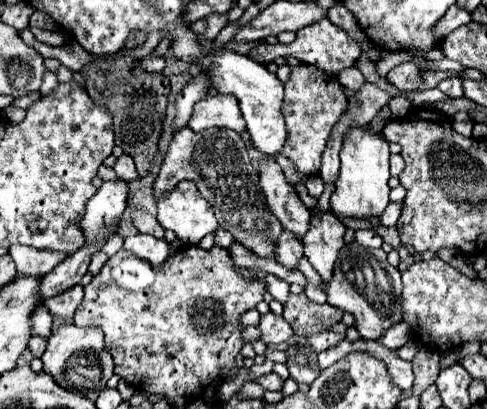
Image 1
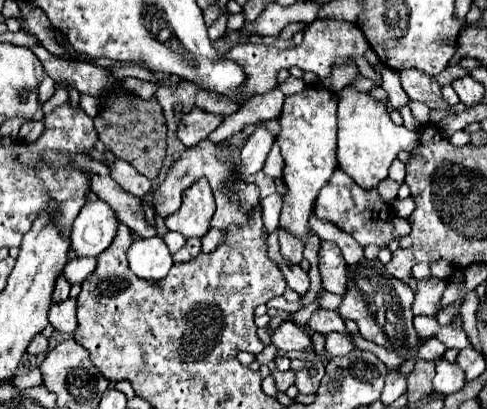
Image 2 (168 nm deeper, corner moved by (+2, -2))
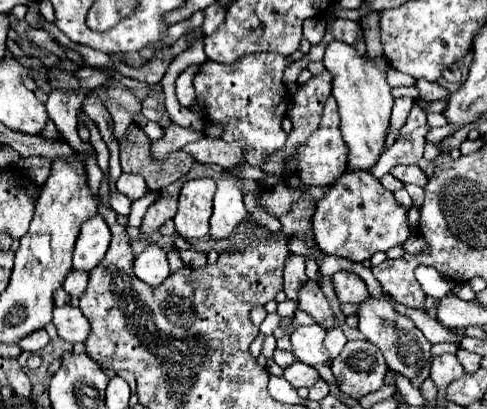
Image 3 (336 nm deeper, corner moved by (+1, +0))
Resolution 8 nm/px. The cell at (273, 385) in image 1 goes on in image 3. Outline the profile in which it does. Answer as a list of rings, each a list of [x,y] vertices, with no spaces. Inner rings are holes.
[[[295,362],[293,366],[285,368],[285,380],[293,386],[293,388],[311,388],[317,380],[319,380],[319,374],[315,368],[309,368],[307,364],[301,364],[301,362]]]

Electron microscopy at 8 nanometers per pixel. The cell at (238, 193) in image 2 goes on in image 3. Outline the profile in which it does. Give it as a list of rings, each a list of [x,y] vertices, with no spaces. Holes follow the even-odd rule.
[[[159,196],[149,206],[149,210],[143,218],[143,224],[141,224],[141,232],[153,232],[161,224],[165,224],[169,218],[173,218],[177,212],[177,204],[179,204],[177,196]]]

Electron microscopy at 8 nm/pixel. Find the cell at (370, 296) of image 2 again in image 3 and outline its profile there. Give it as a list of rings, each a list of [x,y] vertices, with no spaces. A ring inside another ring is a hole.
[[[389,294],[381,298],[369,296],[367,300],[363,300],[359,304],[357,318],[359,318],[359,332],[365,336],[365,340],[373,342],[383,352],[391,370],[397,370],[403,376],[413,378],[429,360],[431,344],[427,342],[423,332],[413,324],[411,318],[401,316],[397,310],[393,310],[393,298]]]

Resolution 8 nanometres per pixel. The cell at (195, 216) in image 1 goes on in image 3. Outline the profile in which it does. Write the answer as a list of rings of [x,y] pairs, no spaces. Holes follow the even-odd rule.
[[[213,178],[187,180],[183,184],[179,194],[179,210],[173,222],[175,222],[175,230],[185,240],[197,240],[209,232],[213,196],[215,196]]]

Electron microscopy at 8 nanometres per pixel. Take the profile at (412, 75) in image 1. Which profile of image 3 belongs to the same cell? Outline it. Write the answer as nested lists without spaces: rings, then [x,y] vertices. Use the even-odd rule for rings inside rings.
[[[415,80],[415,88],[419,90],[419,100],[425,100],[425,102],[433,102],[433,100],[441,100],[441,98],[447,98],[449,92],[439,86],[437,82],[429,82],[429,80]]]

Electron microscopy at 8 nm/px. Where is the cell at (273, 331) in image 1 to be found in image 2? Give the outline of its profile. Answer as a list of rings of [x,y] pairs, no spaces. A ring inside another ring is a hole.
[[[286,320],[272,334],[272,344],[282,352],[306,352],[312,346],[310,336],[292,320]]]

